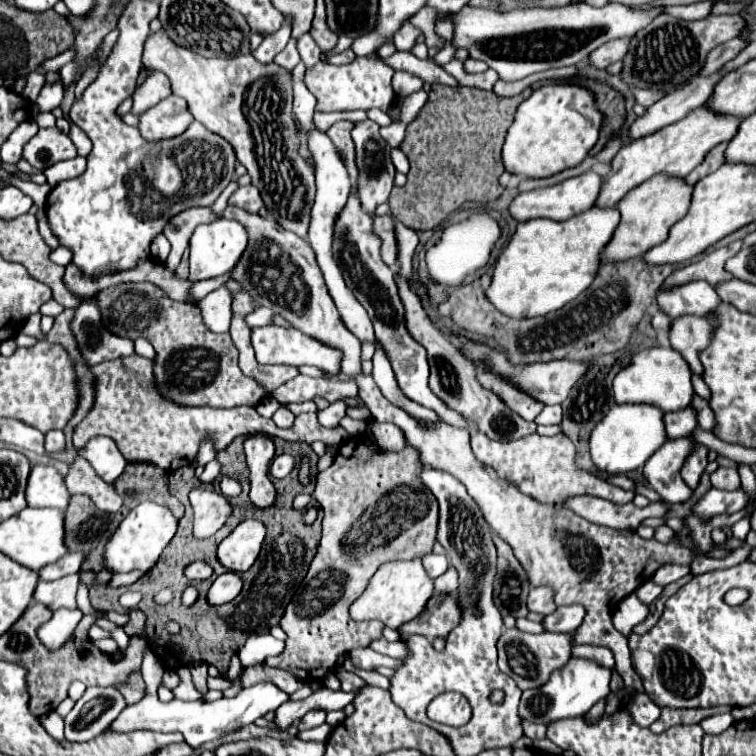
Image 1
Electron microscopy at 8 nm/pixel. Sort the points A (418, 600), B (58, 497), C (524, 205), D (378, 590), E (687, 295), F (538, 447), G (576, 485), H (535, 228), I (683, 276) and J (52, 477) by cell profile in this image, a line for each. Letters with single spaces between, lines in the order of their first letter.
A D
B J
C
E
F G
H
I

